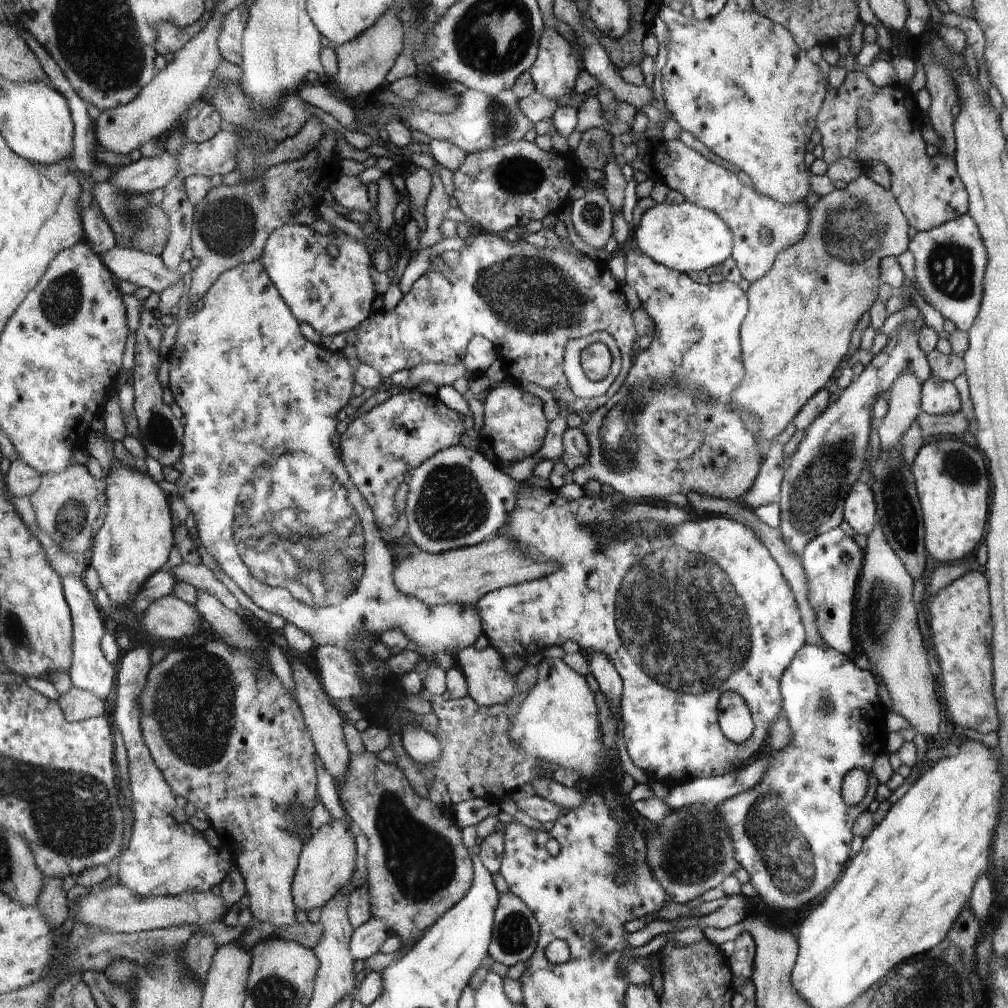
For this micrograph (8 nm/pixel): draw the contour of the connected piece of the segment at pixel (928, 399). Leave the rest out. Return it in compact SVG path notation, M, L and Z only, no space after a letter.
M930 375L921 386L921 410L929 415L954 414L962 400L953 381L943 381Z

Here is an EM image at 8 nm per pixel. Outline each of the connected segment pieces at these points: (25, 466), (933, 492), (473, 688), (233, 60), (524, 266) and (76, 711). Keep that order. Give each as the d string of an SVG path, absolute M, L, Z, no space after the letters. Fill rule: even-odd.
M18 458L11 464L7 480L14 496L31 497L41 489L43 474L28 461Z
M960 440L929 442L915 456L911 468L917 476L918 496L926 519L926 548L938 562L968 558L980 544L988 518L988 470L984 458Z
M492 645L486 648L477 649L469 646L459 648L453 652L456 659L456 666L464 673L467 680L468 696L477 701L483 707L496 707L509 703L514 696L514 679L508 676L508 672L504 670L504 662L502 662L501 654Z
M244 3L229 14L220 34L220 42L218 42L224 59L234 65L241 65L244 60L245 32L249 20L246 7Z
M482 230L477 235L471 235L470 238L466 240L466 244L464 244L459 250L460 259L458 265L456 268L452 269L454 282L450 282L448 278L444 278L444 275L440 274L438 267L431 266L426 274L418 278L412 284L410 291L403 295L401 302L396 305L396 308L387 311L376 311L372 316L370 316L370 320L364 320L360 326L354 329L354 334L356 334L354 348L356 348L356 354L358 354L357 358L362 363L372 366L372 368L374 368L374 370L376 370L385 381L388 381L393 372L398 372L399 370L404 369L410 371L417 364L423 362L444 363L445 365L456 364L458 362L458 356L462 356L462 342L468 344L468 340L472 339L473 336L480 335L486 337L493 344L493 350L496 352L496 356L498 356L500 362L502 362L502 370L504 370L508 380L516 383L521 380L528 380L528 382L539 384L542 388L546 388L546 390L552 392L553 397L559 404L560 408L566 407L570 413L593 413L603 404L606 404L606 402L608 402L608 400L618 392L622 387L622 383L626 380L628 370L632 367L632 350L635 350L636 328L634 328L634 320L632 320L632 310L628 308L626 298L624 298L624 294L622 294L622 288L618 286L618 282L616 282L614 276L610 274L610 270L604 270L604 272L602 272L602 268L596 266L596 262L592 262L592 259L587 255L582 254L582 256L578 258L578 256L575 256L575 254L568 250L566 250L566 252L562 252L562 250L562 248L538 247L520 238L516 239L514 242L508 241L504 235L488 233L486 230ZM593 331L607 332L617 342L618 348L621 352L621 371L614 382L612 382L607 393L604 395L592 398L576 397L568 386L566 377L562 376L564 350L569 340L585 337Z
M74 686L70 691L59 698L61 707L71 722L82 722L94 717L105 717L106 702L86 689Z

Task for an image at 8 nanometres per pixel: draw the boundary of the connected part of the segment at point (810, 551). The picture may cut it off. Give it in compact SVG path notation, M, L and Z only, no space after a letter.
M840 527L818 535L799 558L806 575L807 597L815 614L816 628L822 644L849 655L854 650L852 620L854 620L854 590L862 570L862 550Z

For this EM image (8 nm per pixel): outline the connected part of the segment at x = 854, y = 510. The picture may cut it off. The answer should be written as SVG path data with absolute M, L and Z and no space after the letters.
M866 479L853 484L848 498L845 500L844 520L858 534L868 536L876 529L877 504Z

